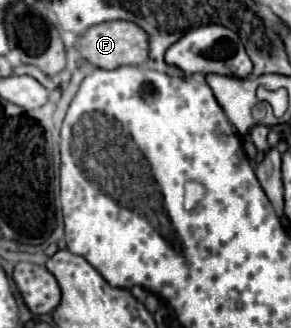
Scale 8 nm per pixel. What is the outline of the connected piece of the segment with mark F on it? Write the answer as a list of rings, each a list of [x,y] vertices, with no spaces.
[[[108,21],[90,27],[78,41],[86,63],[102,69],[116,69],[120,65],[142,65],[148,59],[148,35],[142,27],[128,21]]]

